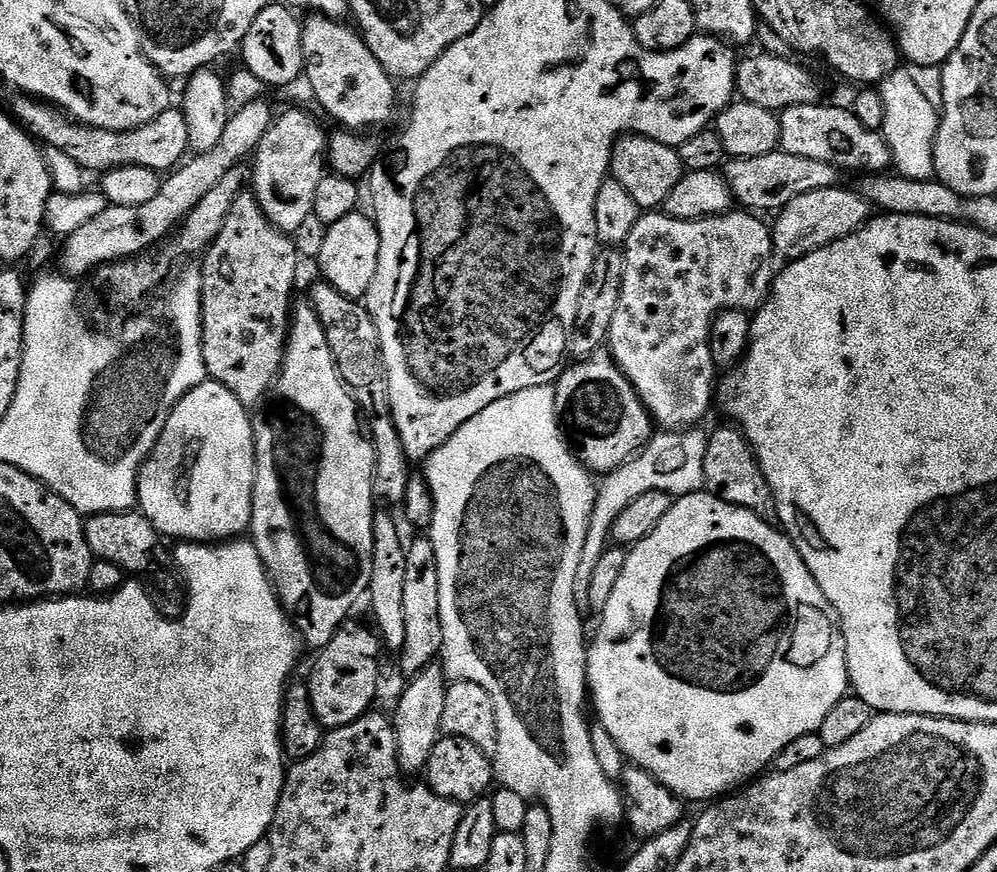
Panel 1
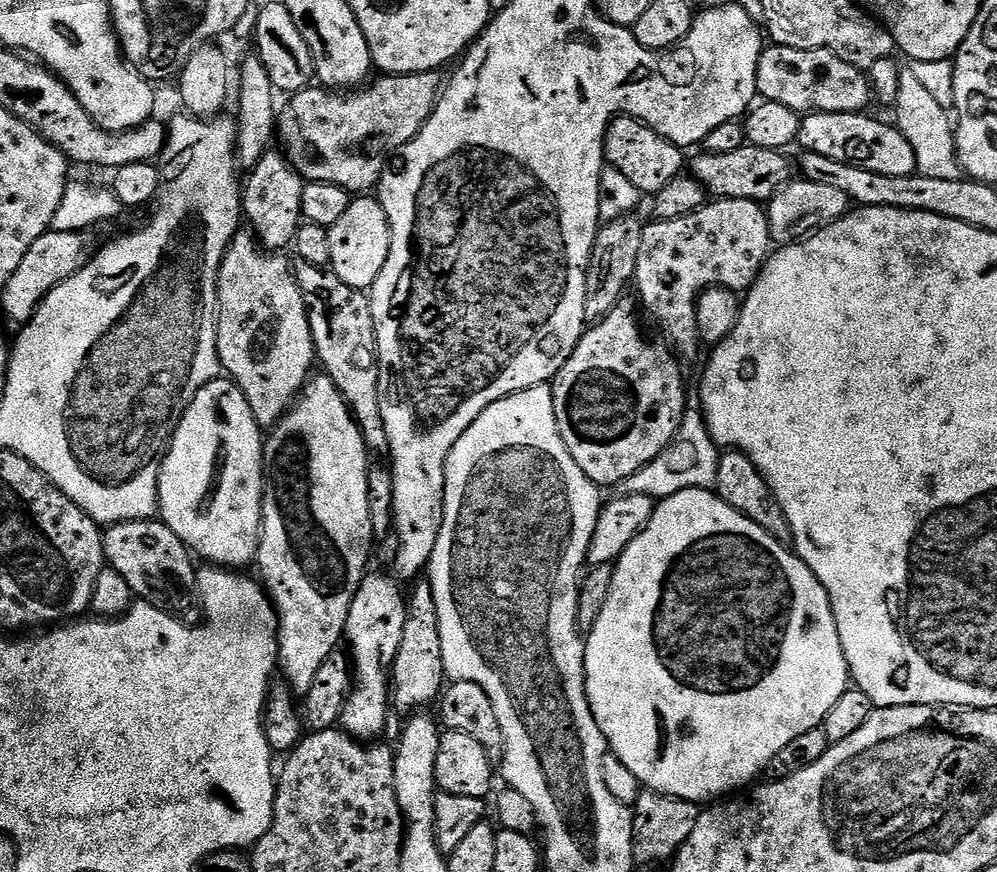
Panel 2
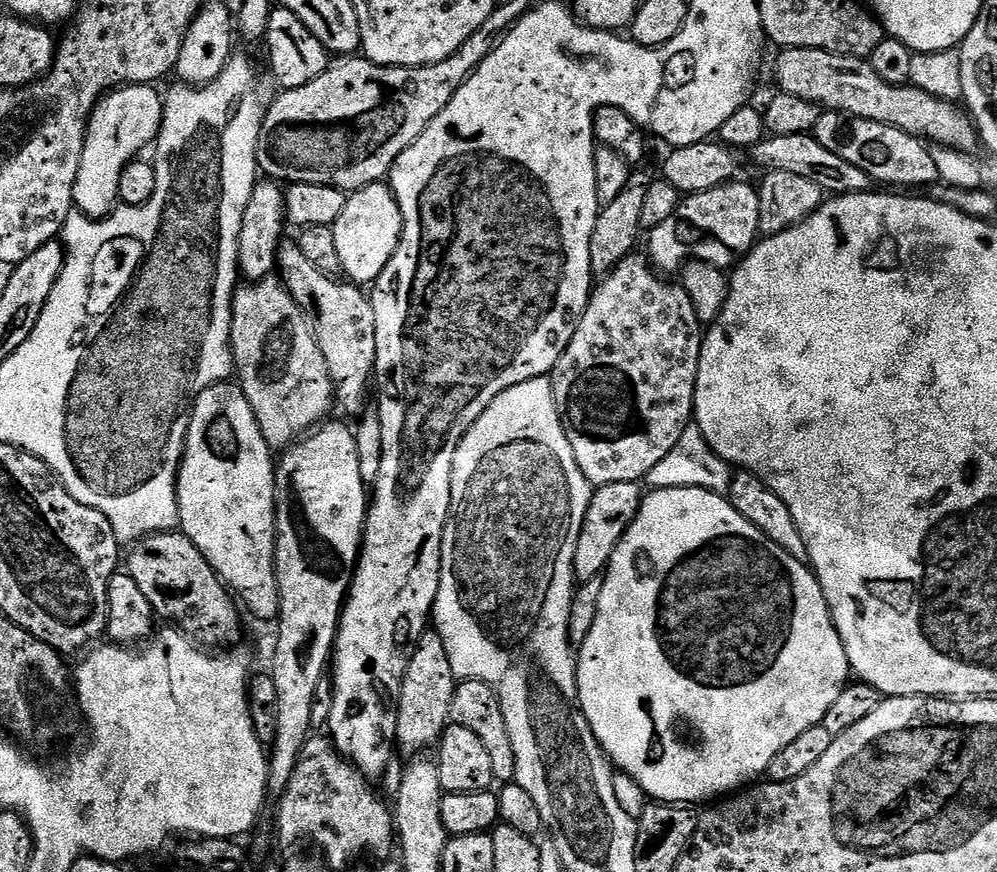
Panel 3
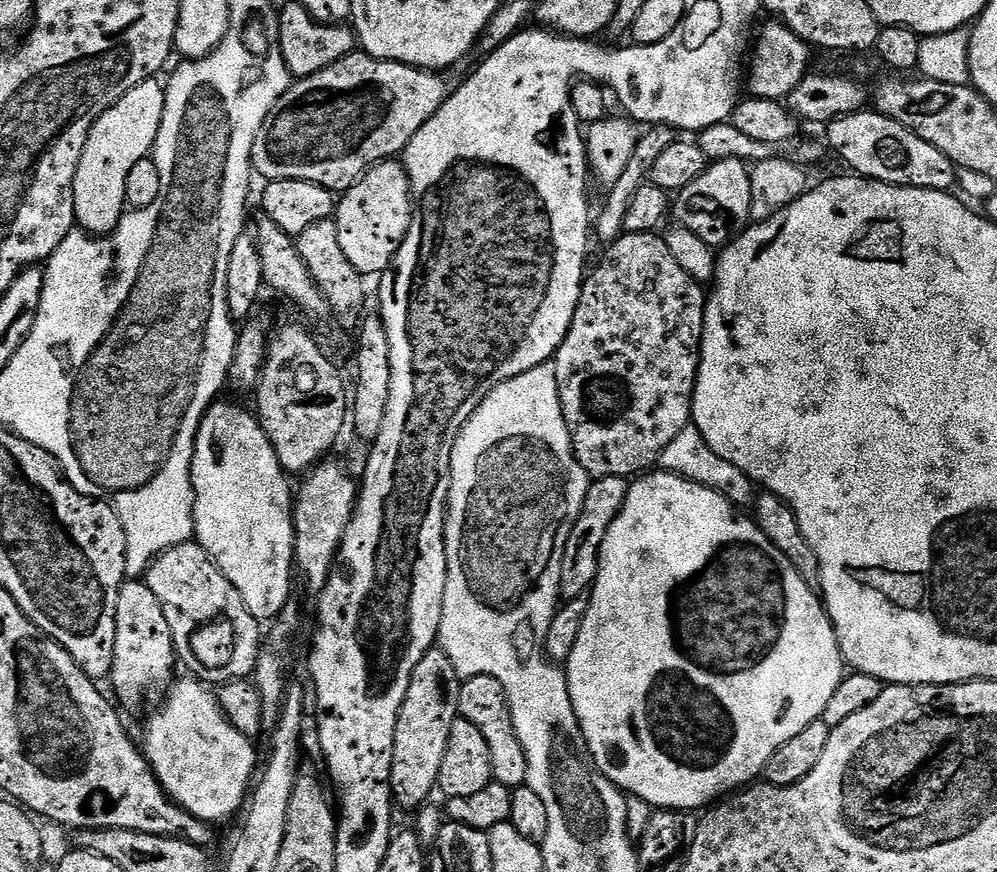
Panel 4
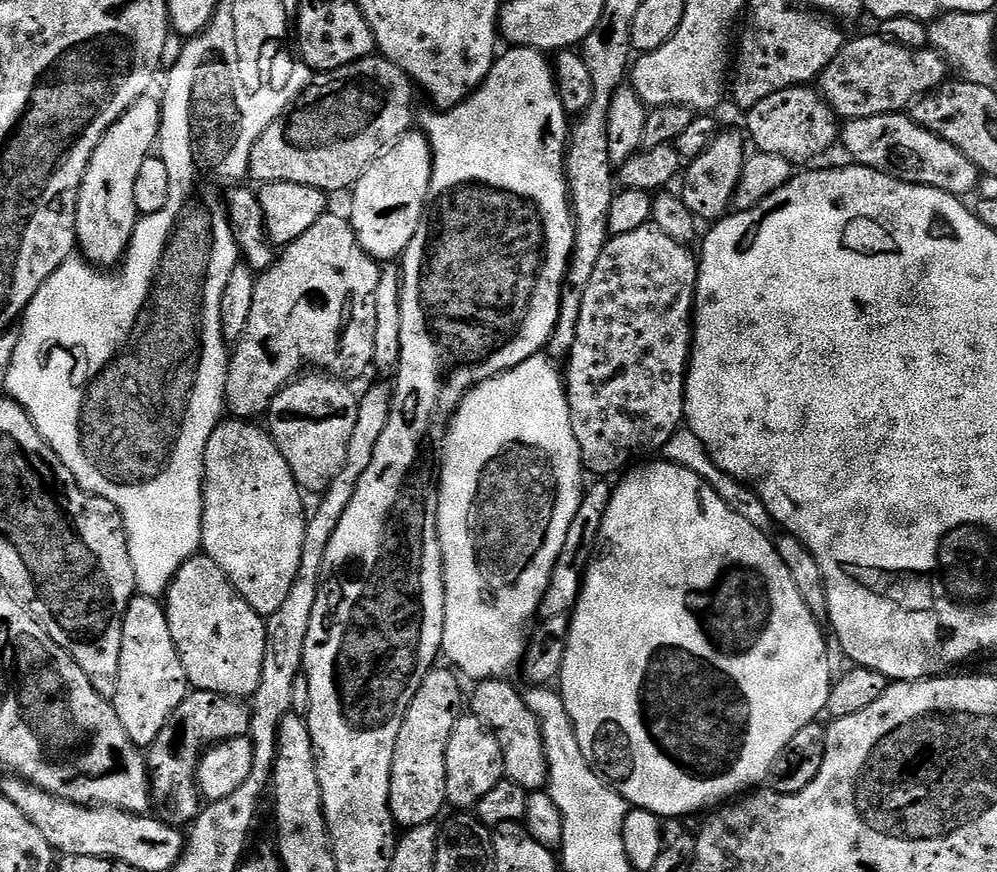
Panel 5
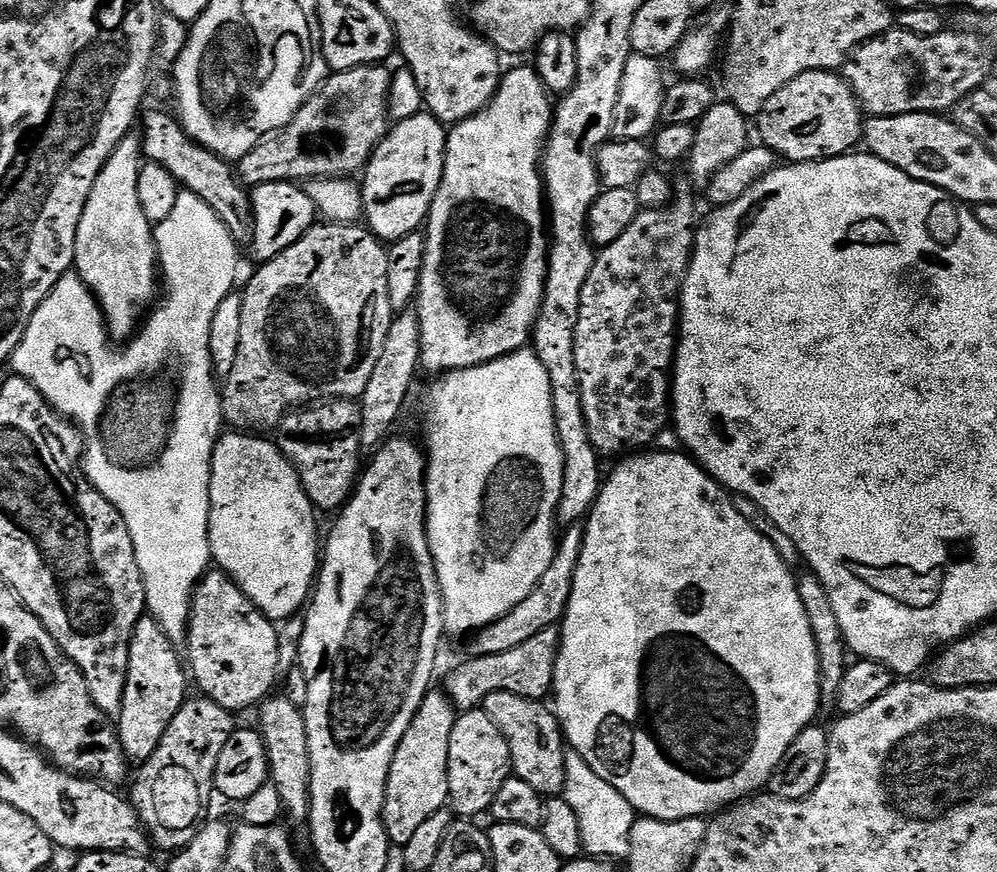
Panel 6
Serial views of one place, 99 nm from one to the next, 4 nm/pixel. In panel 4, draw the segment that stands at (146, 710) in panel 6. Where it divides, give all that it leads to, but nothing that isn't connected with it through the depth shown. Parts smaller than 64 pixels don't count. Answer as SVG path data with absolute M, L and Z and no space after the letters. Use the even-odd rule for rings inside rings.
M128 578L118 594L118 610L116 611L116 637L114 638L114 666L110 684L116 687L115 699L121 705L128 708L140 708L144 704L147 696L156 696L165 691L173 683L174 675L172 671L178 668L178 657L174 638L170 634L170 625L166 623L166 614L162 614L162 602L158 602L158 597L154 590L143 579Z

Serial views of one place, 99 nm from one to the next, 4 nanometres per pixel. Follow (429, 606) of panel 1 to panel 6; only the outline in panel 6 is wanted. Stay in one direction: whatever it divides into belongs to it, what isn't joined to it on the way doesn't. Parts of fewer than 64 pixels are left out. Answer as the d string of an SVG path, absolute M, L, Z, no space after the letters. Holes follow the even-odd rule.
M430 690L424 695L422 706L418 706L418 714L414 714L414 718L410 722L410 726L406 726L406 734L402 734L402 742L398 742L394 758L390 762L390 774L388 781L384 787L384 809L382 810L382 818L384 819L384 829L388 835L389 841L393 845L402 846L406 842L410 842L410 837L416 833L420 827L426 822L426 818L430 818L434 814L445 811L448 804L448 759L450 758L450 730L454 730L454 722L458 715L458 710L452 705L448 698L448 693L443 690Z

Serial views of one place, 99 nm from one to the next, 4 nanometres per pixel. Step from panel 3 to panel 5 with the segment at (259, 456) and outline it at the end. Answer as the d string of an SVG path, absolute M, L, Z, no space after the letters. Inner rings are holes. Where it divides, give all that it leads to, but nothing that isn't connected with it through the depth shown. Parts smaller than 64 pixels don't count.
M239 418L221 419L219 426L210 434L204 455L204 513L200 543L203 555L208 556L230 578L242 599L258 613L269 617L282 602L286 601L298 574L302 559L303 538L308 521L304 514L302 489L296 483L286 458L278 450L271 435L259 423Z

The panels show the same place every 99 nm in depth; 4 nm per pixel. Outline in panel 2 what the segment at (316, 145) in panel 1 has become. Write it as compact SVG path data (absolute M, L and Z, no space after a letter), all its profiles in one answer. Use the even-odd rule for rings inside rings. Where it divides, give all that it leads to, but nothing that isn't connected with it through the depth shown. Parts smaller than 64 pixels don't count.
M269 150L242 184L242 216L247 227L269 252L279 253L296 239L301 226L302 190L305 181L279 151Z

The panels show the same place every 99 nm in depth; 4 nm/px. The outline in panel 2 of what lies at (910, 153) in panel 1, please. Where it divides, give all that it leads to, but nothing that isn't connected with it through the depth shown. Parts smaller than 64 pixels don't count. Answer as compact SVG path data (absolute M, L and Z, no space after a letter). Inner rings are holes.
M909 70L901 71L894 111L896 111L895 127L900 129L900 133L904 135L906 142L910 142L910 147L914 150L916 172L926 178L961 179L962 169L956 160L956 134L950 112L933 99L933 95Z

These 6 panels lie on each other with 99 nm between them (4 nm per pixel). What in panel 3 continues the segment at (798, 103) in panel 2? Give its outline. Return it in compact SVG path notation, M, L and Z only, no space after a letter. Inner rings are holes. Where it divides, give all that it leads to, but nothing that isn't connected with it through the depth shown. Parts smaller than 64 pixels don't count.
M786 48L777 53L776 84L780 92L794 94L796 98L802 98L824 110L844 112L858 120L894 126L906 134L919 136L933 145L952 148L956 152L972 154L975 153L975 148L981 147L980 136L976 133L976 122L959 103L935 97L920 88L886 82L886 78L878 78L878 74L874 74L874 66L867 59L813 48Z

